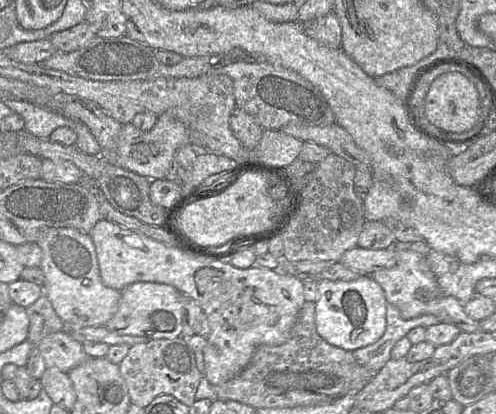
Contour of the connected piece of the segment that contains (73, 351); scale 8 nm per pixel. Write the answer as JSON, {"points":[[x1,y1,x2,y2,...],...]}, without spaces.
{"points":[[64,331,46,336,38,343,37,350,47,368,56,368,67,374,90,358,85,353,82,343]]}

